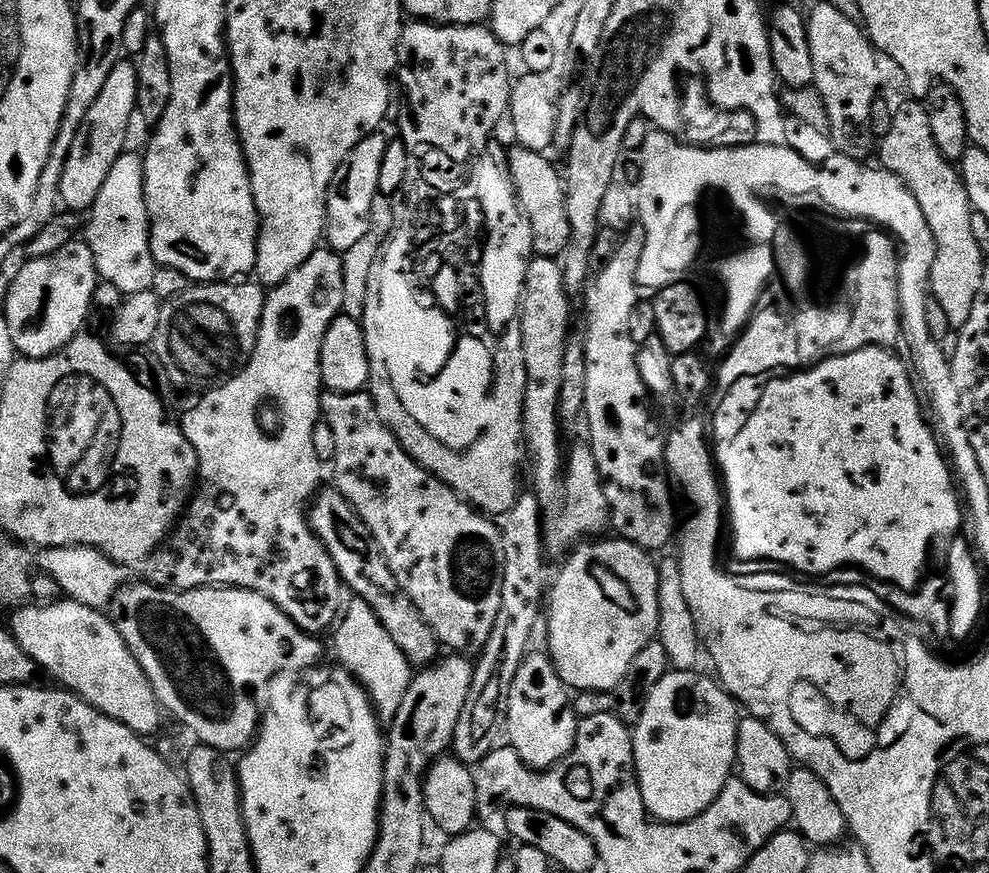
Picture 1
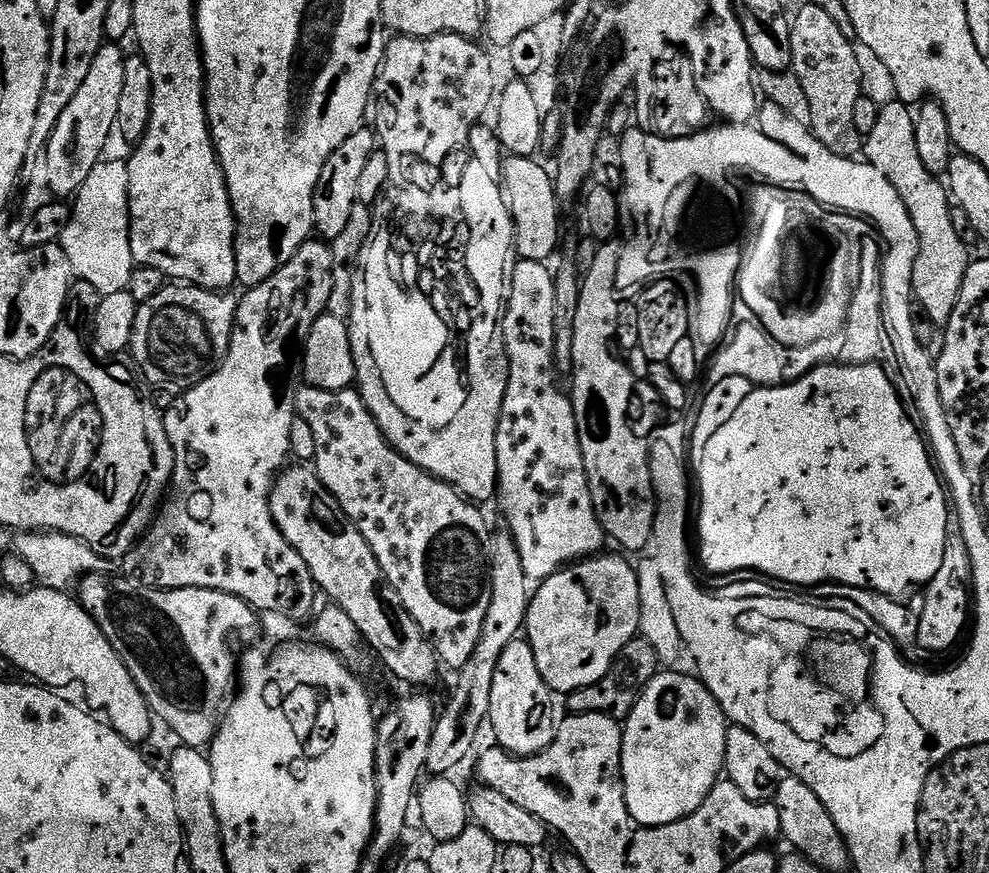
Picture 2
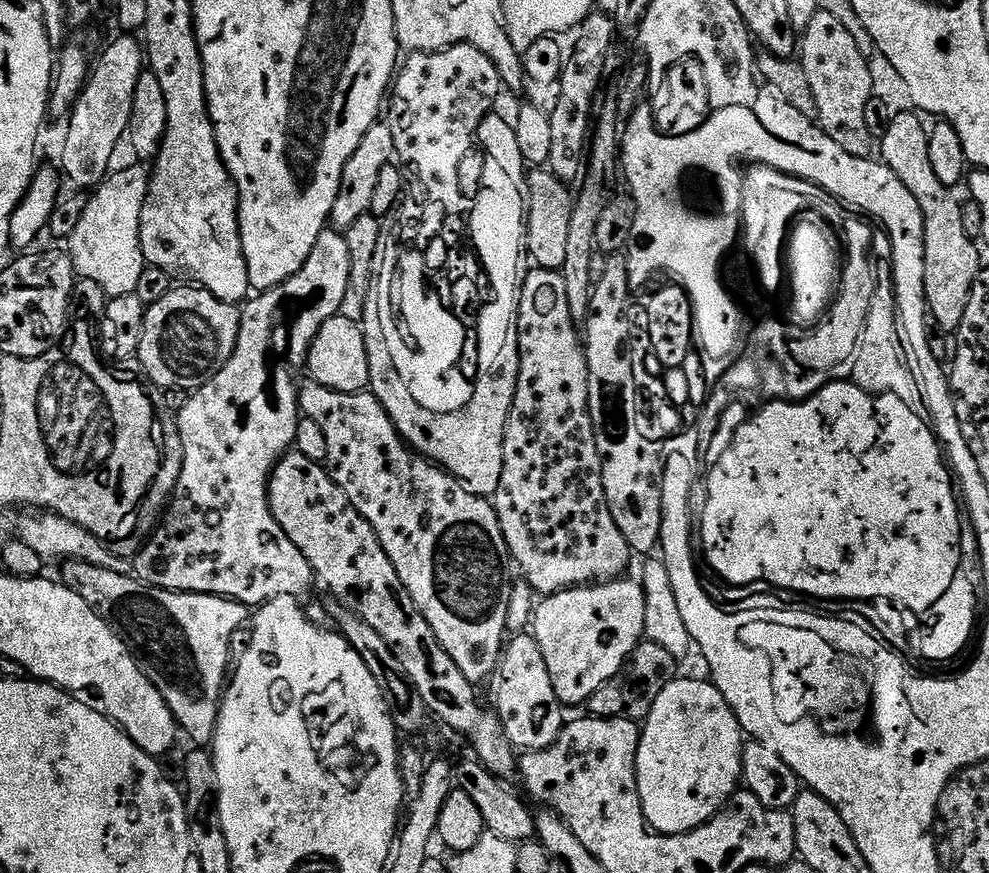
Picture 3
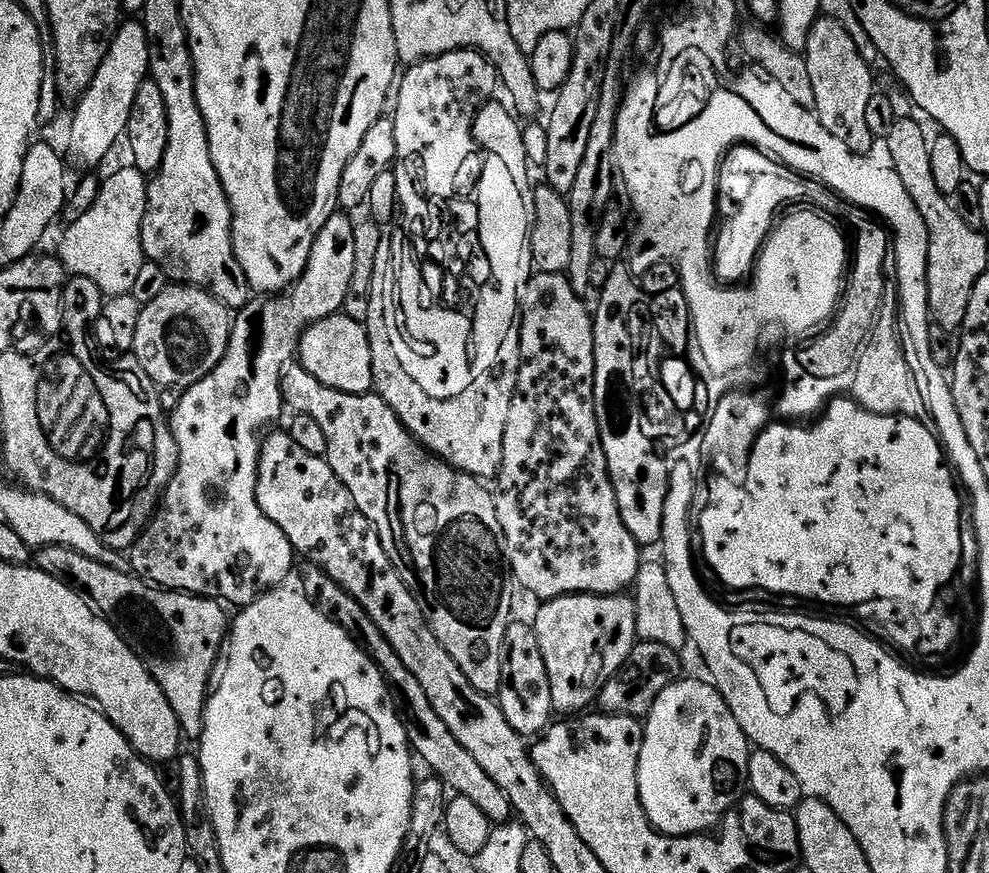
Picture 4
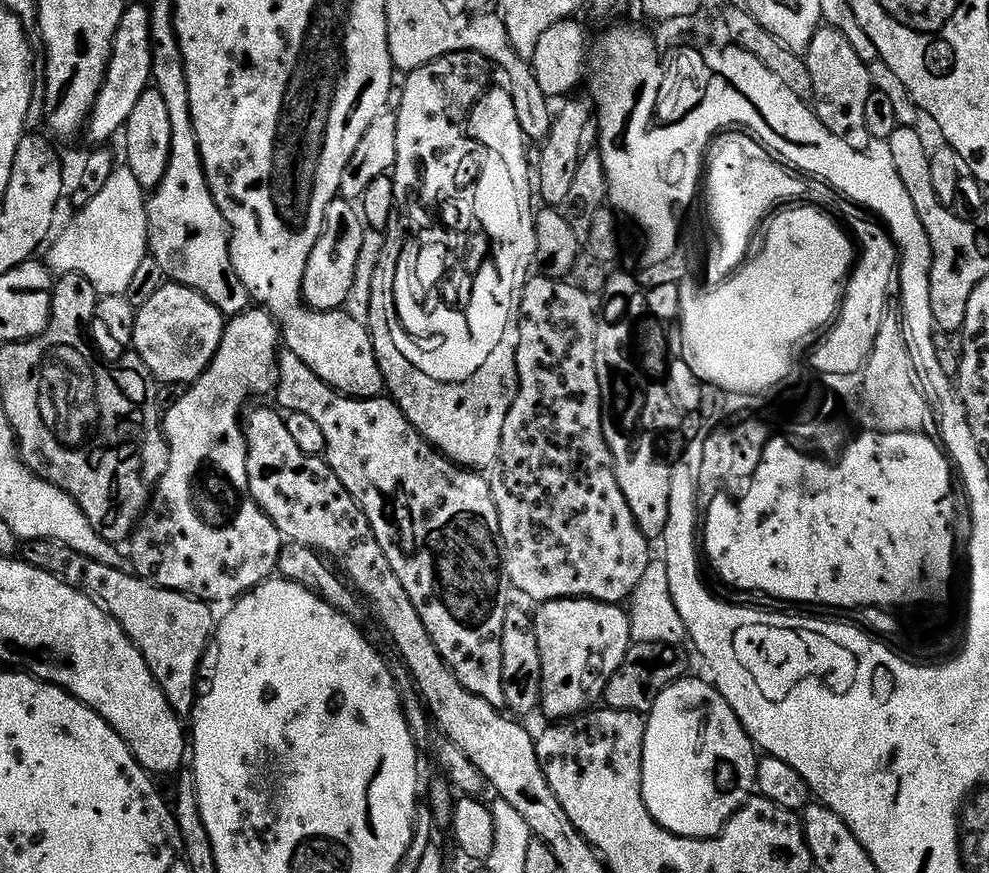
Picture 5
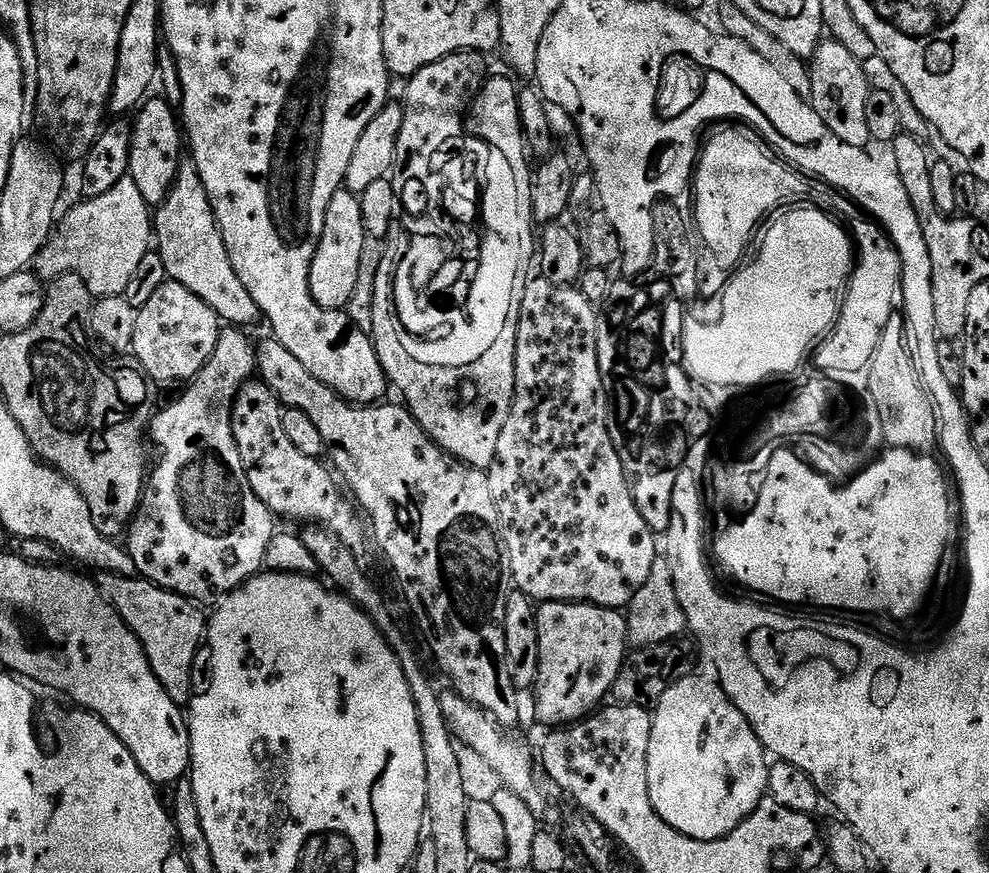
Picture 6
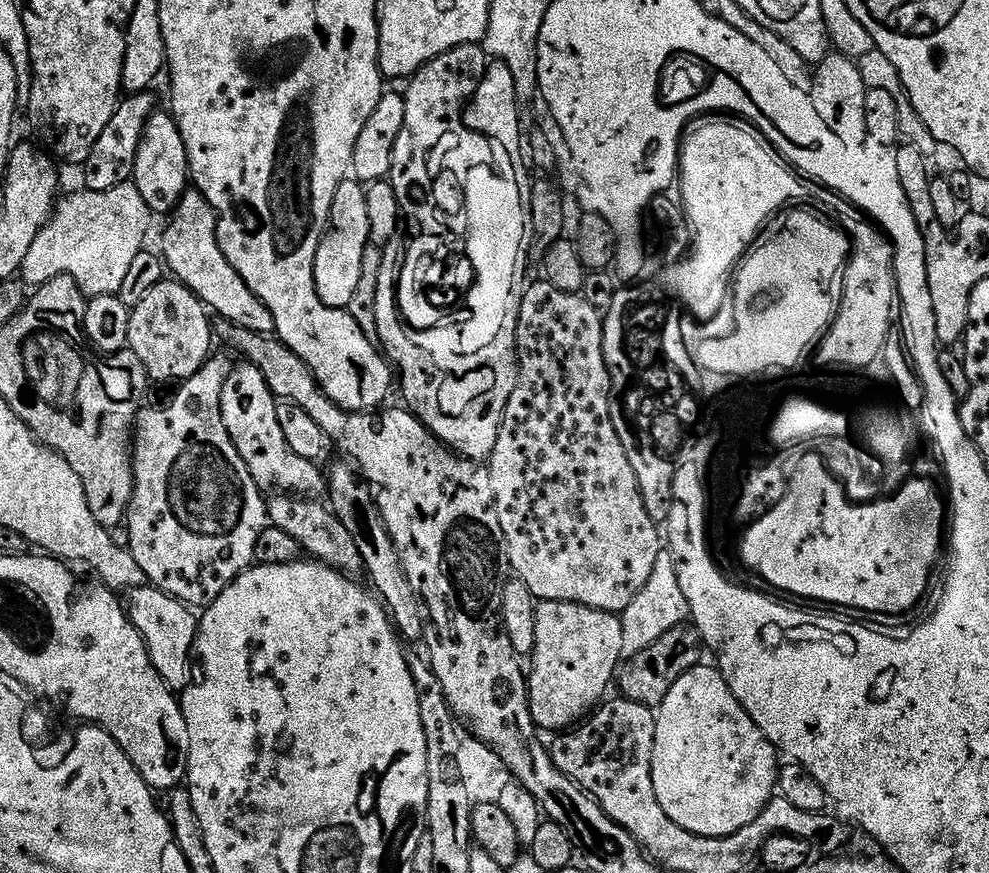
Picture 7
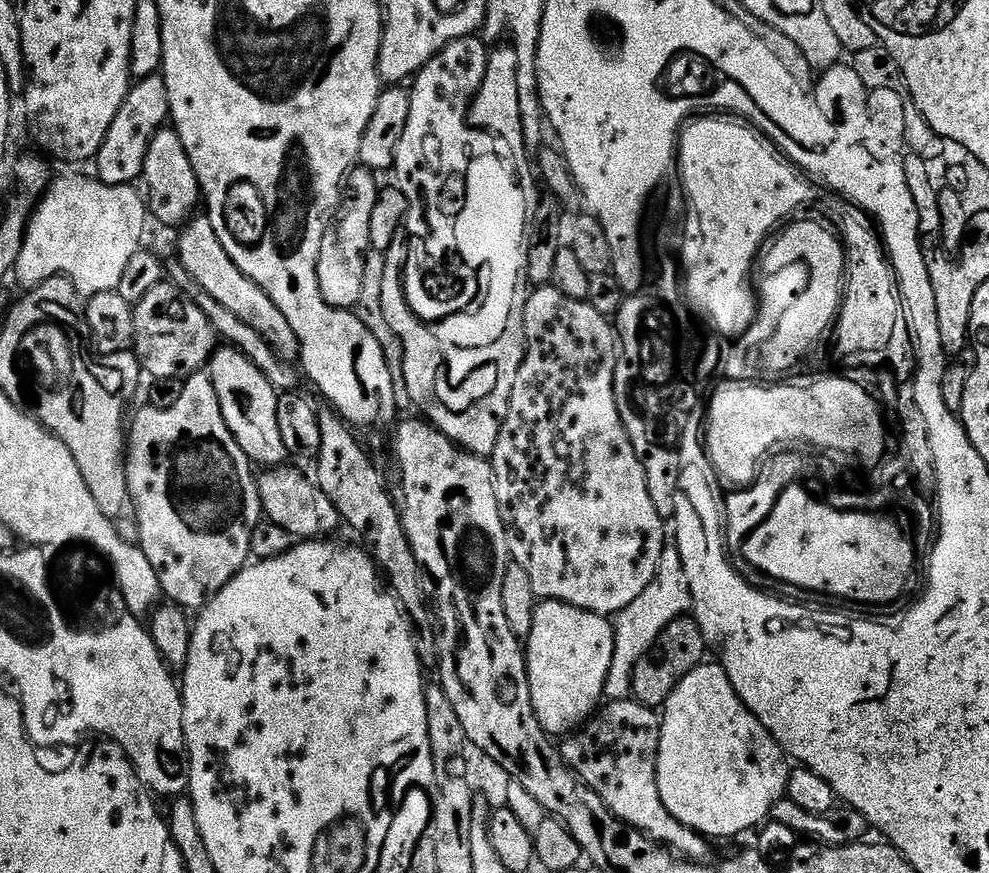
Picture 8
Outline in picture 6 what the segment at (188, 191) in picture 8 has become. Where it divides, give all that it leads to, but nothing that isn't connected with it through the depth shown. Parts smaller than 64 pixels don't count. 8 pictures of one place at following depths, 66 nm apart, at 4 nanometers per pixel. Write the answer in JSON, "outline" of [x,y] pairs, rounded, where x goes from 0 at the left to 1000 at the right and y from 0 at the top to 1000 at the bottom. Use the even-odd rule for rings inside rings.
{"outline":[[[146,115],[141,125],[142,134],[135,137],[133,151],[133,176],[129,202],[141,213],[146,223],[146,230],[151,236],[165,234],[174,221],[174,211],[178,207],[184,191],[182,184],[182,156],[184,160],[184,142],[180,128],[166,115]]]}

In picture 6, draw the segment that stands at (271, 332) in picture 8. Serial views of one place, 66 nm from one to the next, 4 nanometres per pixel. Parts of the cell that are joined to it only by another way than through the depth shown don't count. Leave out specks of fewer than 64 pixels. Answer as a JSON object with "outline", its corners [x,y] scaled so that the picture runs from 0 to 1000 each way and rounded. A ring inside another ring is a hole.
{"outline":[[[183,191],[177,210],[165,234],[161,235],[156,247],[160,262],[160,288],[170,310],[170,321],[188,328],[204,346],[208,346],[222,363],[223,368],[235,373],[251,373],[265,359],[261,346],[253,341],[253,332],[245,328],[245,318],[233,300],[226,270],[222,266],[222,254],[214,238],[214,228],[197,191]]]}

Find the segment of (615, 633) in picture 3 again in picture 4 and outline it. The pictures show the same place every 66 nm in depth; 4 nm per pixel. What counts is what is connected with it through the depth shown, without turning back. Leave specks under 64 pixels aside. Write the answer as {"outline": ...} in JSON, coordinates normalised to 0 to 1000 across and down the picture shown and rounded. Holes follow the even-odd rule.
{"outline":[[[583,680],[580,683],[566,683],[563,687],[556,687],[545,693],[542,701],[540,718],[544,726],[544,740],[548,745],[548,754],[552,758],[552,772],[554,773],[554,785],[556,786],[556,800],[558,810],[563,817],[578,816],[574,818],[586,818],[592,814],[595,805],[602,803],[607,796],[609,786],[627,769],[628,763],[635,757],[635,751],[639,748],[639,741],[645,735],[643,727],[643,690],[638,682],[624,680],[621,683],[596,683],[594,680]]]}

